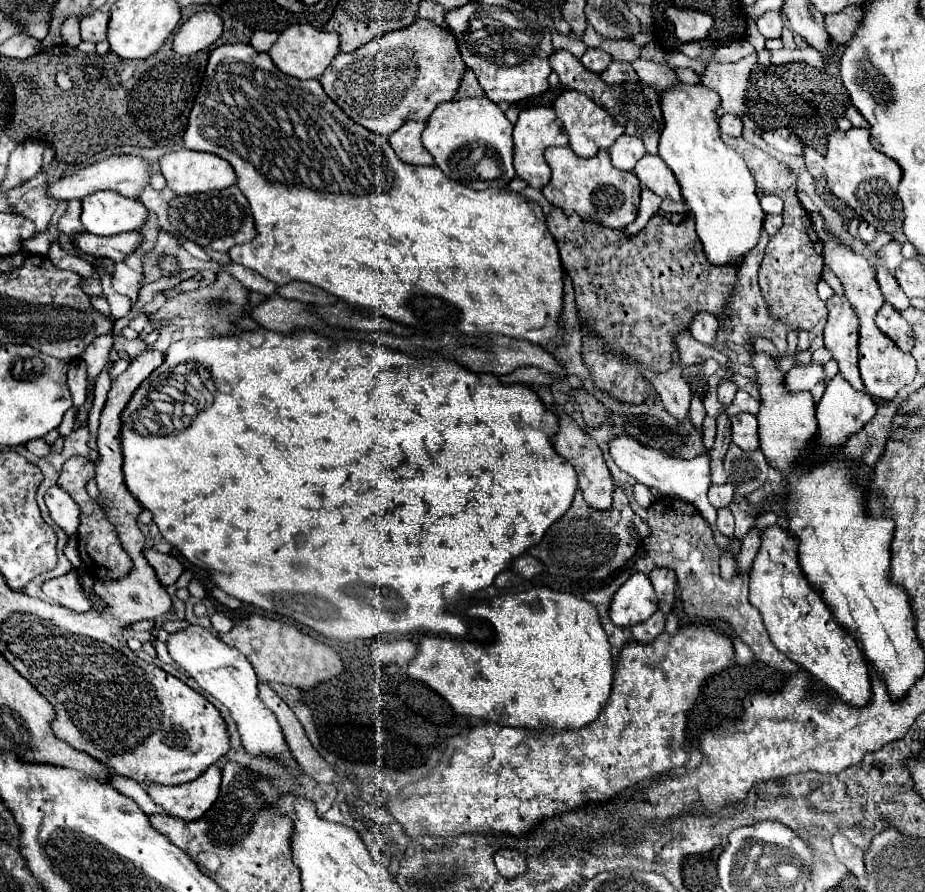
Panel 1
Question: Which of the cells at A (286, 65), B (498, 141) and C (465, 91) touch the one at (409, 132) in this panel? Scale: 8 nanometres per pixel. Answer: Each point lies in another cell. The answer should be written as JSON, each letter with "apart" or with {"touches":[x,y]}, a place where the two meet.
{"A":"apart","B":{"touches":[425,147]},"C":"apart"}

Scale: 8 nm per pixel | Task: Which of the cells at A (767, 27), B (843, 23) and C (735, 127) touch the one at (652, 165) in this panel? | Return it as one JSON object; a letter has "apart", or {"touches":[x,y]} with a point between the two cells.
{"A":"apart","B":"apart","C":"apart"}

